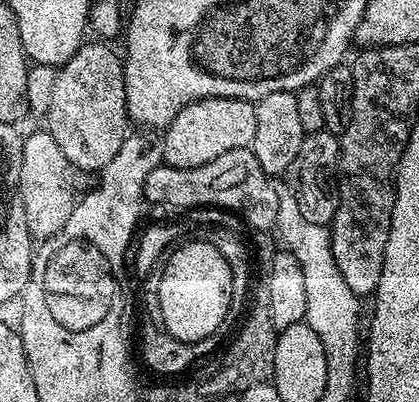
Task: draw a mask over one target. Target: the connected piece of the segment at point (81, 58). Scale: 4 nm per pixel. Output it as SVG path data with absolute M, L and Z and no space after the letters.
M95 40L84 42L68 63L59 67L56 83L52 88L52 101L45 115L46 130L50 132L68 158L71 167L82 170L101 171L116 156L126 140L130 119L126 108L123 66L121 55L109 47L109 43Z

